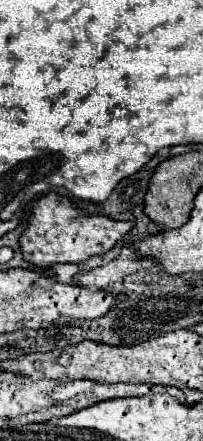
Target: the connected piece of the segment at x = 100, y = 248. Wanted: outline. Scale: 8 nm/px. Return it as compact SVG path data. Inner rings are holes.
M50 191L34 205L30 225L20 237L20 247L28 263L40 269L50 269L60 263L80 263L108 253L126 233L130 233L130 229L130 221L116 221L106 215L82 215L70 219L70 199Z

